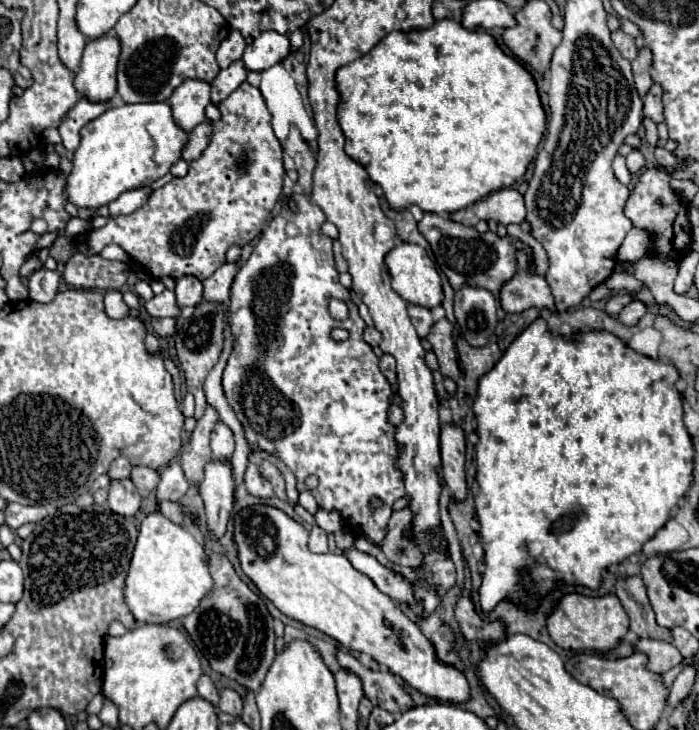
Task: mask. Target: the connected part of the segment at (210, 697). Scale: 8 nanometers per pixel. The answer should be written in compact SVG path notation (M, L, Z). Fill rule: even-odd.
M202 674L200 676L200 680L198 680L198 694L204 700L212 702L214 706L218 704L218 690L216 690L216 686L214 686L214 682L212 682L212 678L208 674Z

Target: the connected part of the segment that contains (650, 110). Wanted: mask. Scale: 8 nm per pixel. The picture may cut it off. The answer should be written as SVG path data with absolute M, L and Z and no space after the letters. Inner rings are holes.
M654 84L646 98L644 98L644 114L648 118L652 118L654 122L662 122L664 120L664 88L660 88L660 84Z

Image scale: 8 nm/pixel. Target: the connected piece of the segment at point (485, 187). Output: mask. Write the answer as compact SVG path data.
M436 20L432 28L428 30L414 30L414 32L390 32L384 36L368 54L360 56L352 64L344 66L336 74L338 90L340 90L340 106L338 106L338 120L342 126L342 132L346 136L346 154L362 164L366 172L370 174L372 182L382 186L384 196L388 204L396 210L408 208L410 204L418 204L424 212L434 214L452 214L456 210L462 210L476 200L488 196L490 192L510 188L516 180L520 180L528 168L528 164L534 160L538 144L546 132L546 112L540 102L538 86L532 78L532 74L524 68L520 60L514 56L504 54L504 50L496 44L494 36L490 36L484 30L468 30L456 20Z

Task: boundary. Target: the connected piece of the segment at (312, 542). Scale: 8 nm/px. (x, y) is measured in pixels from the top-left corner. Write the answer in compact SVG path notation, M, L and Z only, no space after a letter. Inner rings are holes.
M312 526L312 530L310 530L310 540L308 540L308 548L310 548L312 552L320 552L320 554L328 552L326 534L324 534L324 530L322 530L322 528Z

